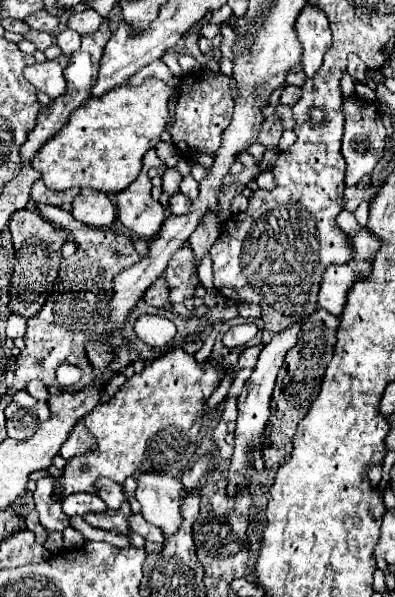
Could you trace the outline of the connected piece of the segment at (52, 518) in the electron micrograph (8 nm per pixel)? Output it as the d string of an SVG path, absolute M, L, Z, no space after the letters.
M48 474L48 476L40 478L36 484L38 484L38 488L36 488L36 492L34 492L34 504L36 504L36 510L38 510L38 514L40 514L40 524L42 524L48 532L64 530L66 526L70 526L70 518L62 512L60 502L56 502L56 500L52 498L54 478Z

